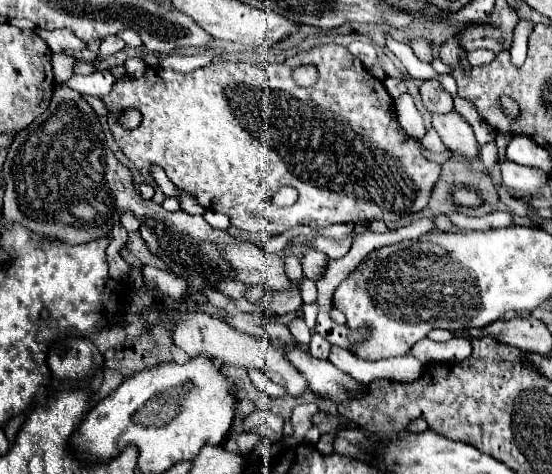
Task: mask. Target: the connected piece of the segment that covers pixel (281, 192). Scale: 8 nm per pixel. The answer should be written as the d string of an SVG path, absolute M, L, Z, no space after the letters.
M284 186L278 190L276 195L274 195L274 206L278 208L291 206L296 203L297 199L297 190L290 186Z

